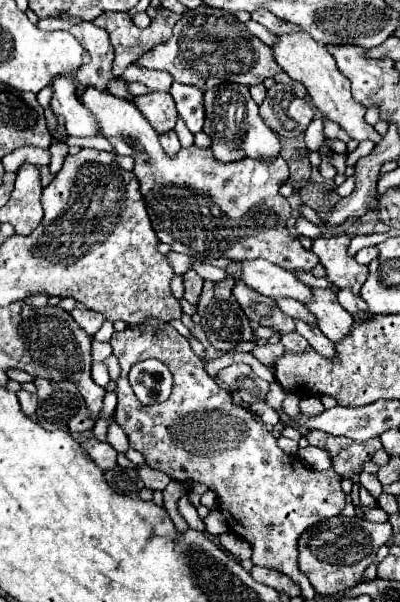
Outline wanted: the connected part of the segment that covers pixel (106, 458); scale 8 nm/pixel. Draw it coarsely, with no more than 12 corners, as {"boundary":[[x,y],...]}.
{"boundary":[[97,438],[81,444],[91,460],[111,470],[117,466],[117,452]]}

